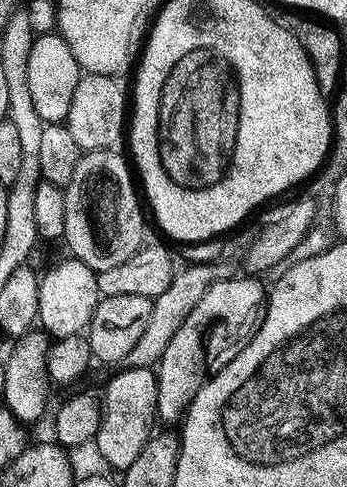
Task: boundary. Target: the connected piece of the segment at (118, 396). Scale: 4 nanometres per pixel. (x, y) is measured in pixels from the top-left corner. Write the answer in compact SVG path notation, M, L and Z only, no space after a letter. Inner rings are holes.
M128 367L113 377L107 386L107 401L102 401L104 411L99 433L95 435L93 448L111 468L126 470L137 462L137 454L145 450L145 442L153 434L157 424L157 398L159 382L151 368Z

